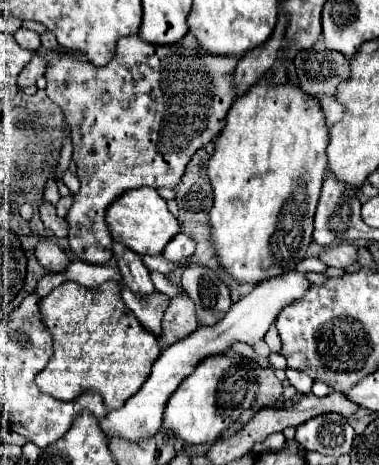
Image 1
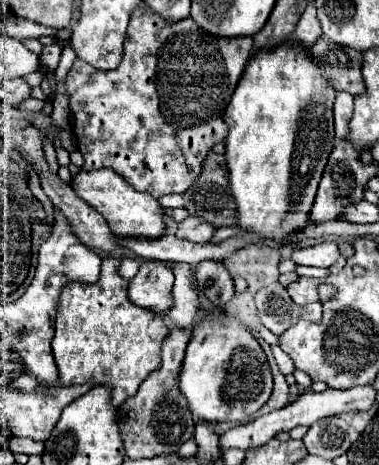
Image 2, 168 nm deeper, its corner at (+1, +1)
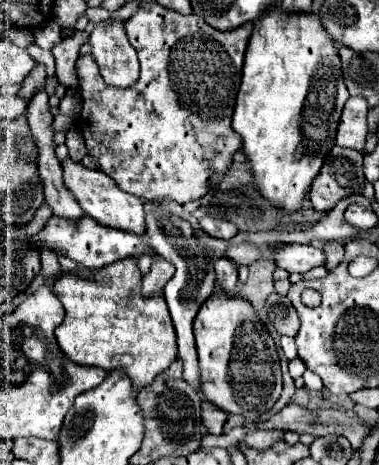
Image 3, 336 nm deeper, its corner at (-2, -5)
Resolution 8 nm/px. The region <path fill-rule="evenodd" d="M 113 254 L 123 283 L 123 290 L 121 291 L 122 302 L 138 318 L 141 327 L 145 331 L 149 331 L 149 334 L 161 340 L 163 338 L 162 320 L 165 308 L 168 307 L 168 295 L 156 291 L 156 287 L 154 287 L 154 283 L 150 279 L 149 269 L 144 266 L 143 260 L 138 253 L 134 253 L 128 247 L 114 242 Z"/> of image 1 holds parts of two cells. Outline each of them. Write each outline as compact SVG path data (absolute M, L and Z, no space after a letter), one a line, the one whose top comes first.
M114 242L113 254L117 261L123 286L138 296L150 296L157 293L156 287L150 279L149 269L144 266L138 253L134 253L128 247Z
M123 286L121 297L127 309L138 318L141 327L161 340L163 338L162 320L165 308L168 307L168 295L157 292L150 296L138 296Z

